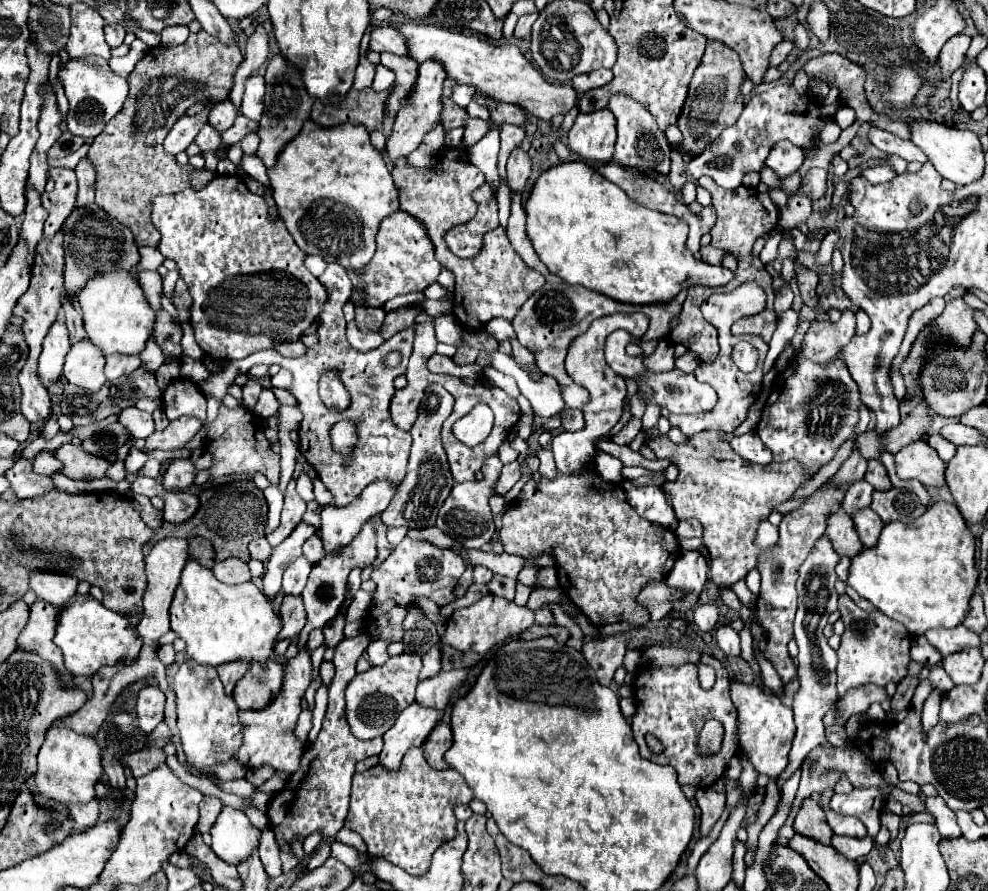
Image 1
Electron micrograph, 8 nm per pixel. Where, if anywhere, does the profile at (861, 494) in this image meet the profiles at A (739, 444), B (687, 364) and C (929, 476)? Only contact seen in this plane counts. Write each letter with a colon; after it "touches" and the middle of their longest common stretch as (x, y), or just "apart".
A: apart
B: apart
C: apart

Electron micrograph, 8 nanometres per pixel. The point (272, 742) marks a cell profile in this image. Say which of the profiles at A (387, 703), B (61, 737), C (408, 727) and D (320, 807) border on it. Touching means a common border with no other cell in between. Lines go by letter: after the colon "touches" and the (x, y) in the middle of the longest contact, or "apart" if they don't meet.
A: apart
B: apart
C: apart
D: touches (299, 761)

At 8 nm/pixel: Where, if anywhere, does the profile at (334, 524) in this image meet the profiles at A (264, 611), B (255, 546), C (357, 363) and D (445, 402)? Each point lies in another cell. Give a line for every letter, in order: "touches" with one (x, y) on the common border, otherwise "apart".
A: apart
B: apart
C: touches (362, 491)
D: touches (390, 500)

